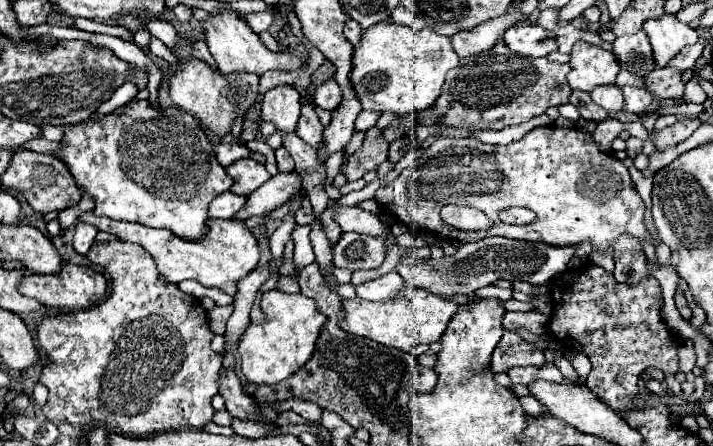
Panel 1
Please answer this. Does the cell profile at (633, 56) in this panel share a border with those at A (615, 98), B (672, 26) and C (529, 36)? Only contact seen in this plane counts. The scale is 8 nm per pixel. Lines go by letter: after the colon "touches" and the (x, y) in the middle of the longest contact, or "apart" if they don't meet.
A: apart
B: touches (650, 46)
C: apart

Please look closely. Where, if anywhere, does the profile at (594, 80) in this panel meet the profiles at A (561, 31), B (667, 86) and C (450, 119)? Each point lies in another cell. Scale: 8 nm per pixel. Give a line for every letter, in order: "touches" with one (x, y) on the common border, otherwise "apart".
A: touches (589, 44)
B: apart
C: touches (566, 76)

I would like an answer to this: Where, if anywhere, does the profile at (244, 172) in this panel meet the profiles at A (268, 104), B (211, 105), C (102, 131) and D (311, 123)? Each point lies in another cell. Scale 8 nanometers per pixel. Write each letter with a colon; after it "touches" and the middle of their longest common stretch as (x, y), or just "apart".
A: apart
B: apart
C: touches (230, 178)
D: apart

